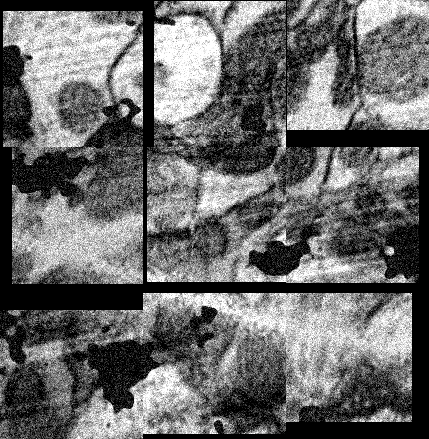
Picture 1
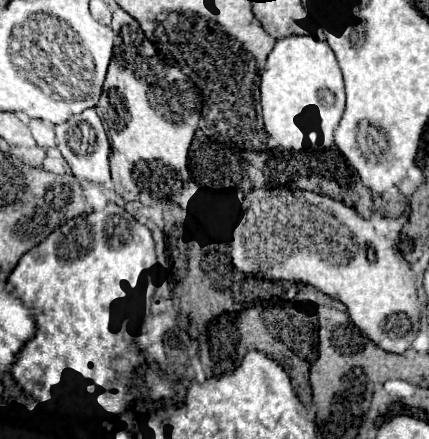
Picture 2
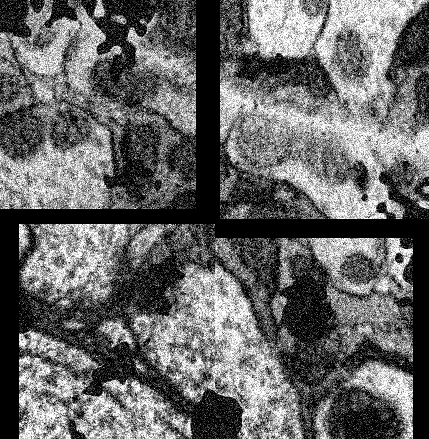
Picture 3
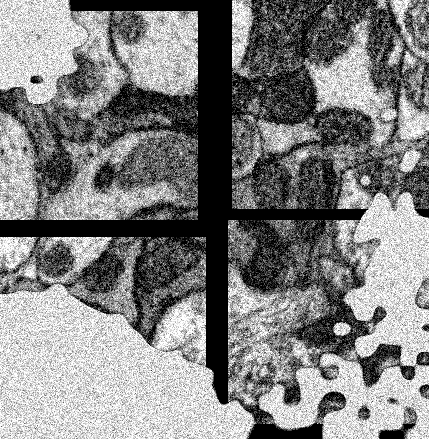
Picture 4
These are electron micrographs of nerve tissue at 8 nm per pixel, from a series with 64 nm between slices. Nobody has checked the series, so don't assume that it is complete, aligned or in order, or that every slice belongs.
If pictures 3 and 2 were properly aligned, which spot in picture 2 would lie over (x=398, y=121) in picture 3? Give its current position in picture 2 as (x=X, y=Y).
(x=422, y=192)

